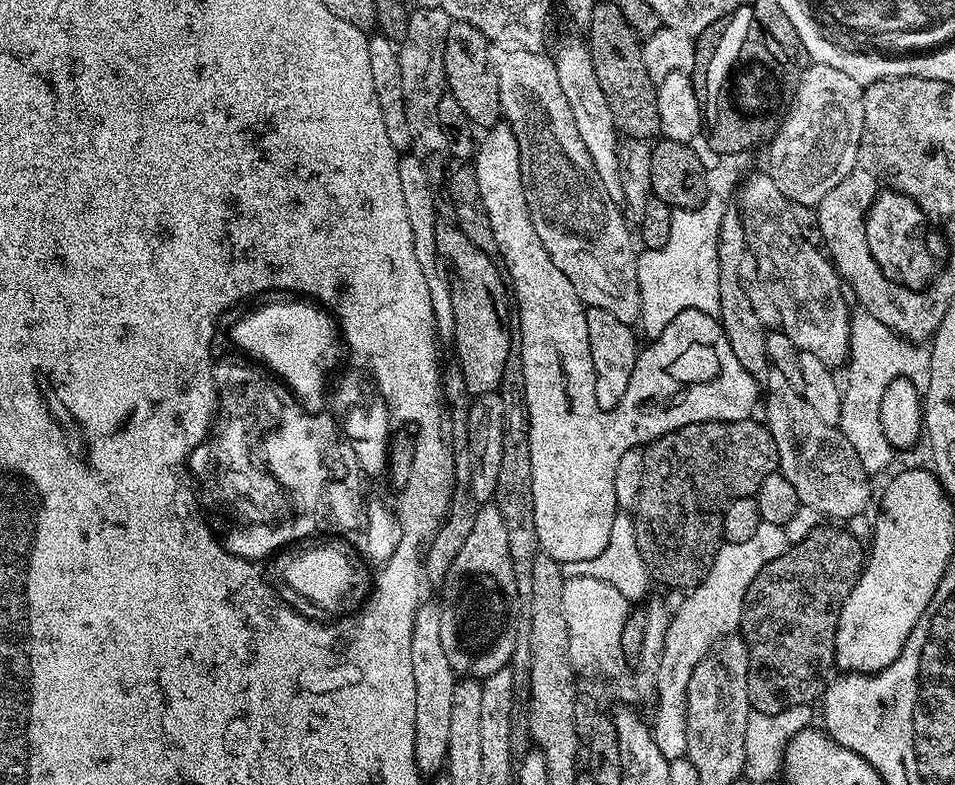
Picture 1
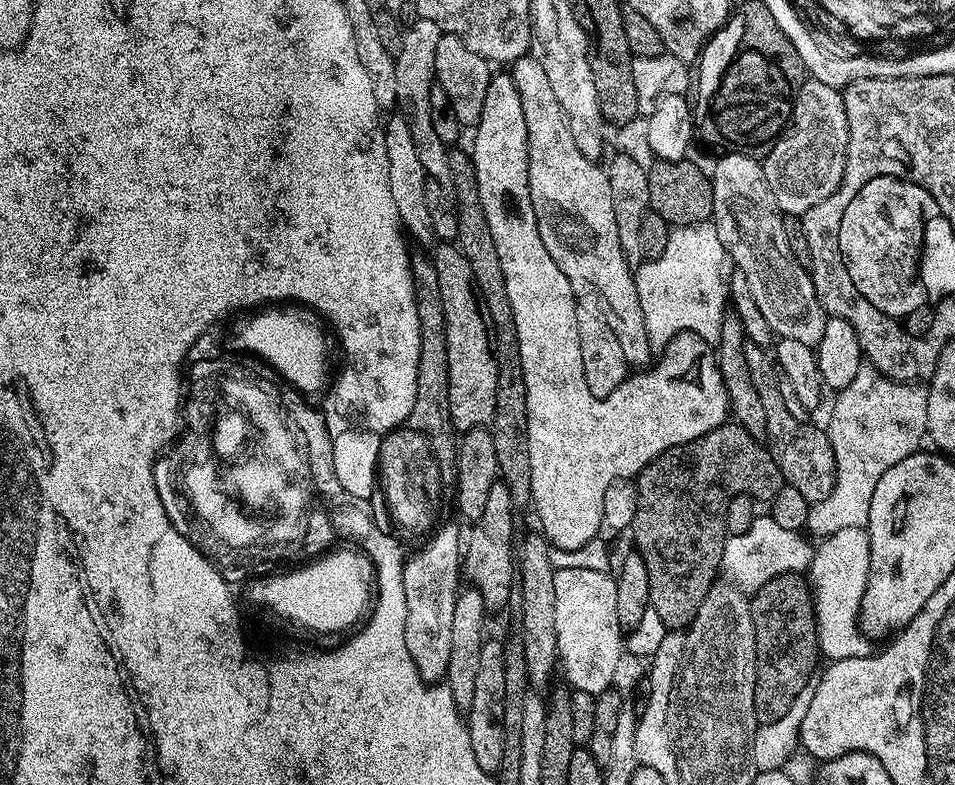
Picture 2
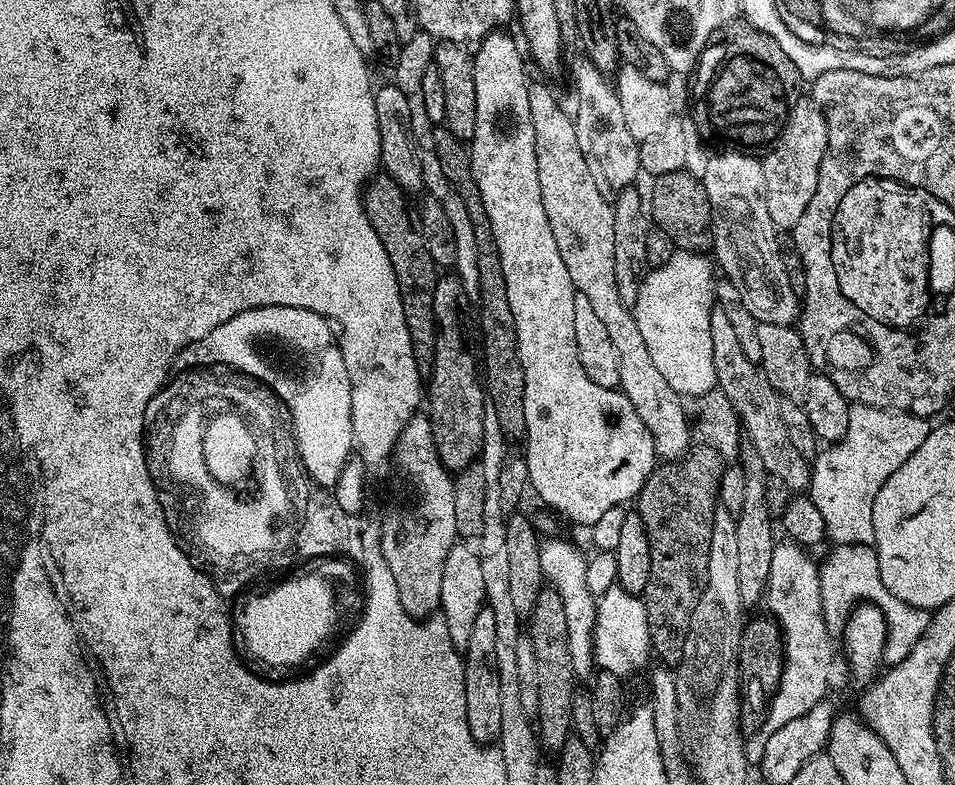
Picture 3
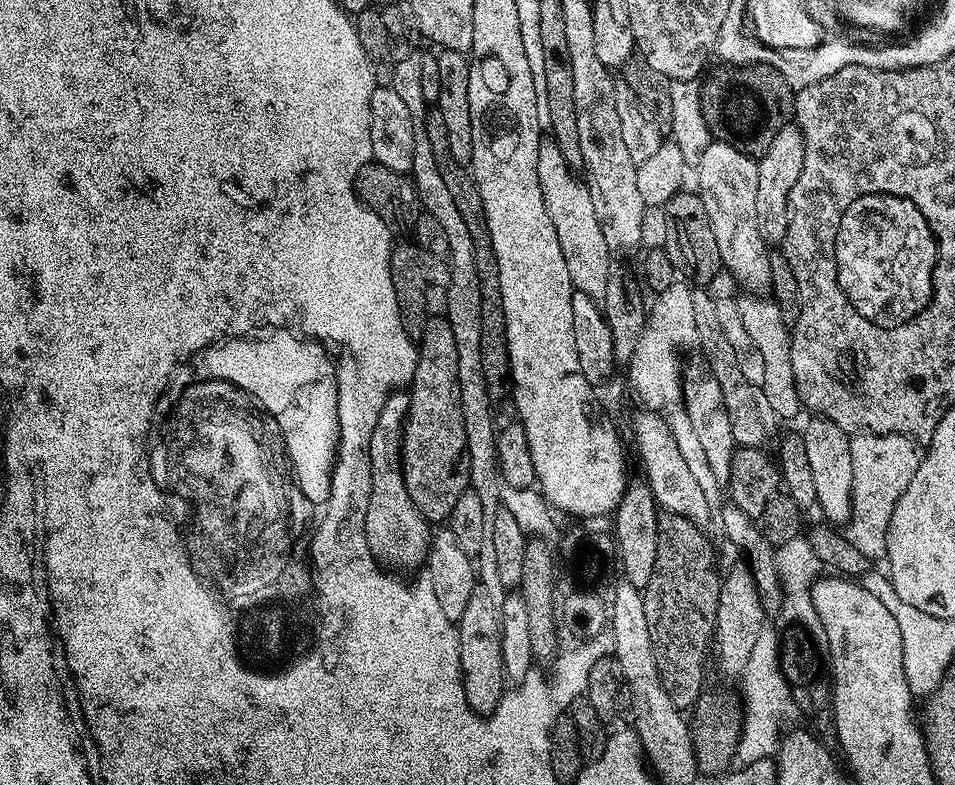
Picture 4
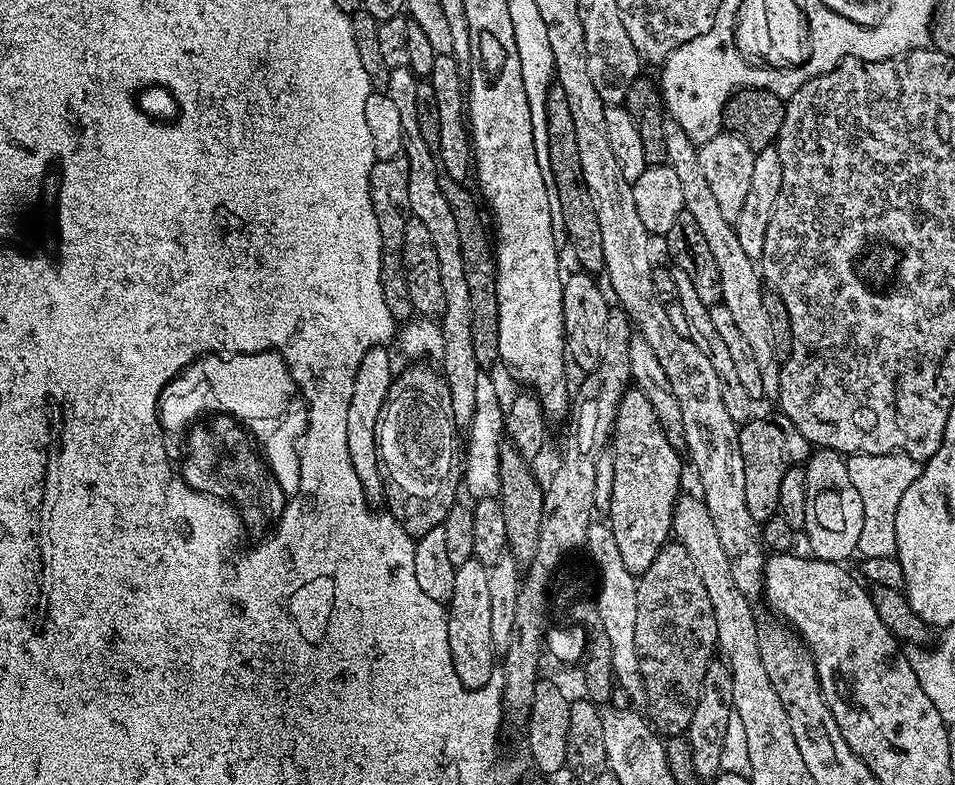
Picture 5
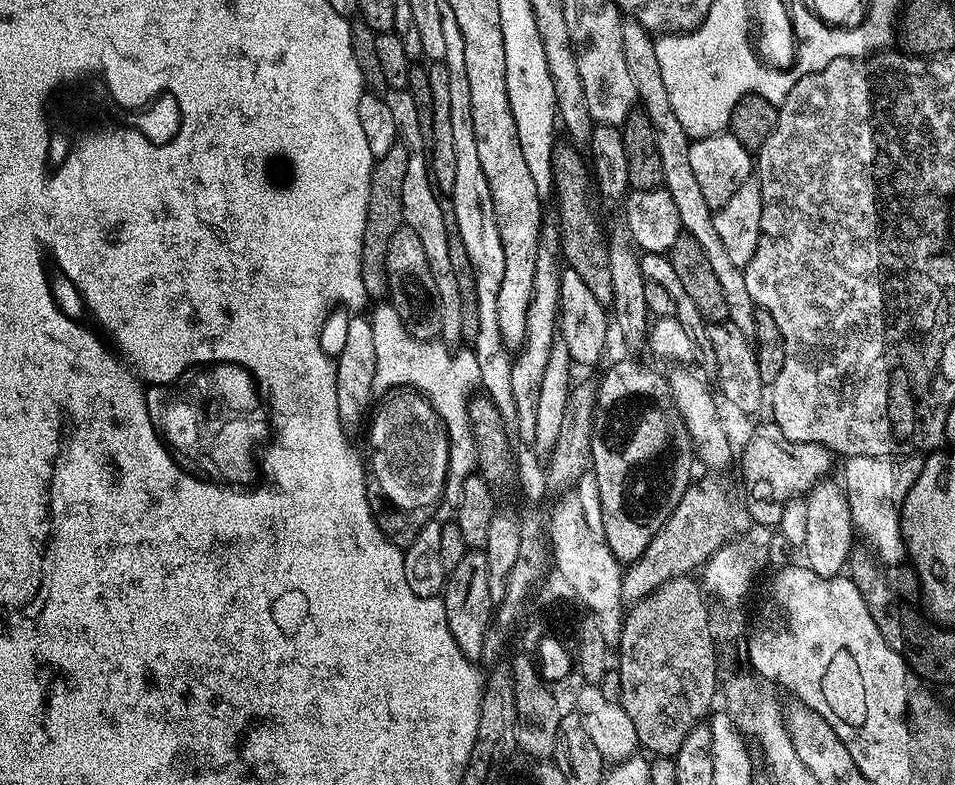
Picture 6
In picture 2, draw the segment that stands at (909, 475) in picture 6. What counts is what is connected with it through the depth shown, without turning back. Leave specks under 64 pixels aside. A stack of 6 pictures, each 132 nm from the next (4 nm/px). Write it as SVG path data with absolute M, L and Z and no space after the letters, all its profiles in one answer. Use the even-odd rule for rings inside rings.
M871 366L858 370L854 380L844 389L837 391L832 404L832 417L826 423L828 441L834 450L836 463L836 481L834 490L824 500L811 505L808 510L807 531L813 532L817 538L825 538L835 531L846 527L864 528L870 518L870 498L874 498L874 486L878 486L878 478L890 470L890 466L898 466L902 458L912 456L921 451L925 443L928 423L926 422L926 402L928 389L916 382L890 380Z

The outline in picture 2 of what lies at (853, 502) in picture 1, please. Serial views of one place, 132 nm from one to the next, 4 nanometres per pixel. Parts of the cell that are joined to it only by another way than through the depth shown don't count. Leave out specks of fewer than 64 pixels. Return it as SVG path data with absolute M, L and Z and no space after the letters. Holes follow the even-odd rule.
M748 346L744 350L750 366L750 378L754 378L758 398L762 398L762 407L766 410L767 447L778 462L778 470L782 470L784 483L794 486L794 490L798 490L809 505L816 504L831 494L836 481L834 450L828 441L828 433L823 427L815 428L812 422L799 420L787 412L786 403L782 400L782 380L778 369L771 359L763 360L760 352L761 349L756 346Z

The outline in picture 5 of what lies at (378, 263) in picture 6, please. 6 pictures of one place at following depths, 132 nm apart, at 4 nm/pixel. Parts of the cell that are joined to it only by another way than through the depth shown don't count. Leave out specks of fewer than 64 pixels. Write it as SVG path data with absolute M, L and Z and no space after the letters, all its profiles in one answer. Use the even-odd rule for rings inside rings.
M401 154L394 158L377 160L376 165L370 170L370 178L372 179L373 200L380 216L379 226L381 226L384 237L388 239L388 247L385 249L389 256L383 256L383 263L380 265L380 287L392 317L398 322L407 322L412 320L414 316L410 277L404 271L404 259L400 249L394 244L399 239L402 220L412 216L410 202L408 201L408 195L410 194L410 162L407 155Z

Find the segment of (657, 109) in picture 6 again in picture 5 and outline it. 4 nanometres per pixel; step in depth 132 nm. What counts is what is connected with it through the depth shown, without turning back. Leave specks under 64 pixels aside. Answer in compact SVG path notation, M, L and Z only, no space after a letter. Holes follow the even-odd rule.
M675 118L665 119L662 134L666 138L666 163L672 167L674 174L682 185L682 202L684 211L698 222L698 230L706 238L706 246L714 253L714 263L718 265L718 274L722 274L722 302L726 310L734 317L738 330L746 342L750 342L750 350L754 353L754 362L758 362L758 375L762 378L764 396L776 398L780 395L780 370L782 362L776 357L774 350L774 334L770 334L770 317L767 316L762 298L765 289L762 287L762 276L754 261L743 252L738 243L738 234L733 221L727 220L714 199L714 193L706 182L706 174L702 174L700 149L697 141L686 138L682 126L678 126Z

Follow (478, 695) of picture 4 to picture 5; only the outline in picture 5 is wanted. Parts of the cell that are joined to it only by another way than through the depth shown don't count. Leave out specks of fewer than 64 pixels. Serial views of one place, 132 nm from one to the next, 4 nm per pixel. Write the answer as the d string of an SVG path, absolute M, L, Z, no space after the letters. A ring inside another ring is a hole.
M471 559L456 566L454 594L446 605L450 654L454 658L454 670L462 686L484 690L493 683L492 667L497 667L498 654L494 650L494 638L490 631L490 574L488 567L478 559Z

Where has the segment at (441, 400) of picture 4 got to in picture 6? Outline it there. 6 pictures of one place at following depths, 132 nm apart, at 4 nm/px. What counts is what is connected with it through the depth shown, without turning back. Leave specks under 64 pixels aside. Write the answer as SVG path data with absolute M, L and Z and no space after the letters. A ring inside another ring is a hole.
M415 390L389 392L379 402L372 416L372 429L368 432L368 444L372 447L377 476L384 491L397 504L416 507L428 504L434 498L440 500L444 489L440 480L447 482L448 430L427 396Z

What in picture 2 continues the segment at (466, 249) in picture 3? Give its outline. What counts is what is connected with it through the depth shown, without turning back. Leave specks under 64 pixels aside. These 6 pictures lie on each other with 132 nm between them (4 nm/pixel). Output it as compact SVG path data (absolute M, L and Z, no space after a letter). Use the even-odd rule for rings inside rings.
M419 18L413 21L409 28L407 25L403 29L402 50L395 56L394 79L398 89L398 112L406 118L406 122L410 122L410 131L414 137L414 146L418 146L418 158L424 167L424 175L430 180L437 180L444 188L451 189L450 148L442 142L442 138L438 138L430 122L430 90L436 84L434 58L438 51L438 38L442 33L434 22Z

